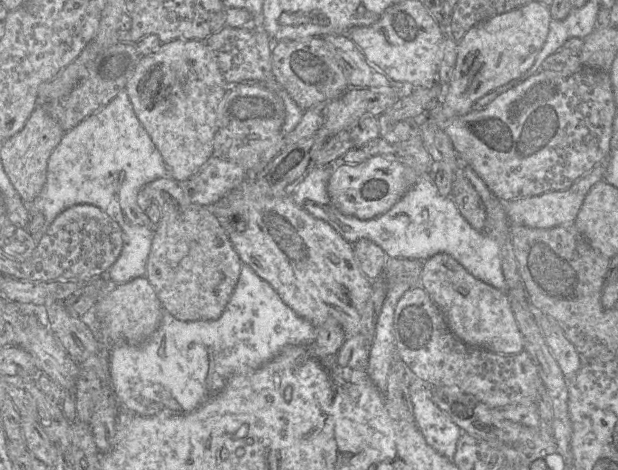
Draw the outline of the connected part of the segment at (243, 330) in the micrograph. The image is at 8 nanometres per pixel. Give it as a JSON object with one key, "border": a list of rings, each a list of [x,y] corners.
{"border":[[[243,265],[238,278],[236,287],[230,300],[221,314],[215,320],[182,321],[175,318],[171,313],[163,310],[161,323],[154,334],[142,344],[130,344],[126,342],[118,343],[113,346],[110,355],[110,374],[114,394],[119,403],[119,409],[128,410],[139,416],[174,415],[189,413],[203,404],[207,399],[219,393],[226,385],[228,380],[235,375],[252,372],[263,366],[287,346],[314,344],[317,335],[317,328],[309,321],[296,314],[281,299],[275,289],[248,265]]]}

